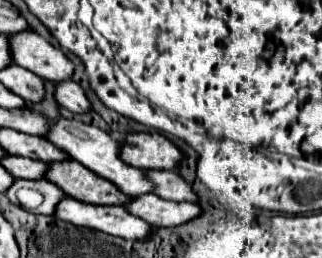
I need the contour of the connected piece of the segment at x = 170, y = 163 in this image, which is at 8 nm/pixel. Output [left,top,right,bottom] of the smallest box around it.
[119,132,181,170]

